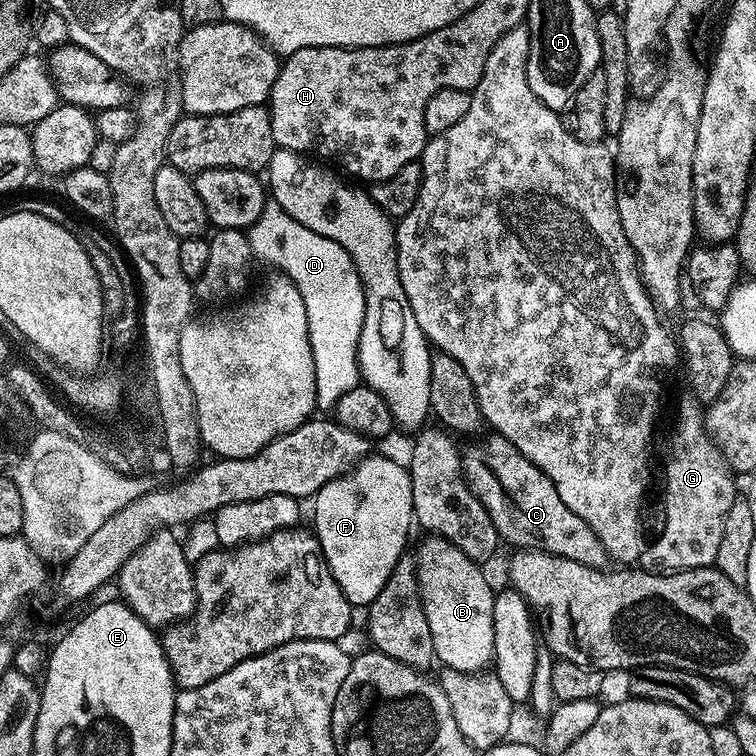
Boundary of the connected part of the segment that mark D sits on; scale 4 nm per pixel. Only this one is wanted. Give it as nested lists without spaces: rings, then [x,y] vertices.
[[[275,202],[264,205],[264,213],[258,222],[247,229],[246,235],[252,247],[253,257],[265,260],[277,268],[277,273],[283,274],[302,294],[302,302],[306,302],[306,322],[308,323],[308,338],[310,350],[314,360],[314,374],[316,375],[315,407],[317,409],[335,409],[339,402],[351,388],[361,383],[360,375],[360,335],[364,322],[364,287],[360,281],[358,270],[354,266],[352,256],[338,246],[330,238],[322,238],[322,234],[314,234],[314,230],[306,230],[302,222],[290,218],[282,206]]]

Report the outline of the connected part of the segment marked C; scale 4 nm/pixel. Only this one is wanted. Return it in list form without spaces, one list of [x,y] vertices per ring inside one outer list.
[[[492,434],[485,448],[476,448],[469,456],[467,453],[463,461],[468,484],[472,487],[473,494],[482,502],[482,506],[486,506],[501,541],[508,543],[509,540],[510,543],[516,544],[512,546],[522,550],[539,550],[552,556],[565,556],[591,568],[603,569],[604,563],[609,563],[609,554],[602,546],[598,534],[594,534],[588,523],[578,518],[578,514],[574,514],[574,510],[570,510],[570,506],[566,506],[566,502],[558,498],[554,482],[550,482],[550,478],[546,478],[546,474],[538,470],[538,466],[534,466],[534,462],[530,462],[530,458],[526,458],[526,454],[522,454],[522,450],[518,450],[518,446],[511,444],[506,437]]]

